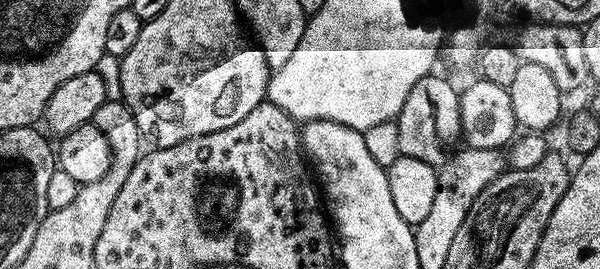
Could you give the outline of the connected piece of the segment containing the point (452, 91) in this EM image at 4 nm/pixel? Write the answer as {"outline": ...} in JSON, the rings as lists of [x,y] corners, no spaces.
{"outline":[[[429,74],[414,82],[414,90],[410,90],[395,121],[398,126],[398,138],[402,141],[403,155],[418,158],[418,162],[443,166],[461,147],[464,132],[460,113],[460,92],[450,81],[436,75]]]}

